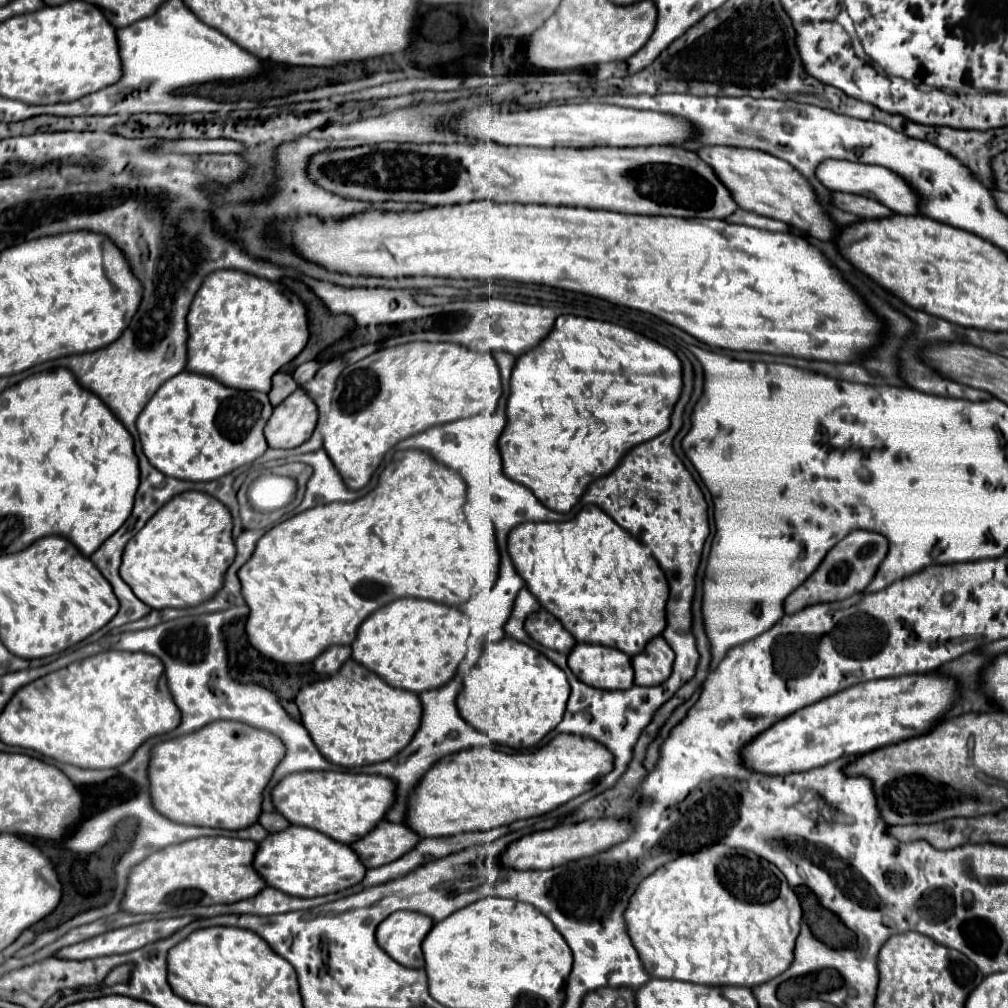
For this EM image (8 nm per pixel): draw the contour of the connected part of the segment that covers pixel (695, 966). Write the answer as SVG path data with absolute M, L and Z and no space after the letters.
M713 845L713 847L701 849L697 853L681 855L675 861L671 861L669 865L657 869L653 875L649 875L647 879L641 881L641 885L637 887L635 895L629 901L629 907L625 911L629 937L631 937L633 945L637 947L639 957L645 963L645 969L651 977L677 979L677 981L689 981L689 983L701 983L701 985L717 985L717 987L719 985L757 987L757 985L767 983L769 979L781 975L783 971L787 971L789 965L793 963L793 949L795 949L795 939L797 939L799 929L801 929L801 917L803 917L803 909L801 909L797 893L789 887L785 875L773 863L761 859L759 855L755 855L751 851L733 849L733 847L725 847L725 845Z

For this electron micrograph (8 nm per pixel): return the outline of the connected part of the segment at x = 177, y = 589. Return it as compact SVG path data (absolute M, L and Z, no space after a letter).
M201 491L179 493L127 543L121 579L151 609L195 607L221 589L225 571L237 555L231 529L231 513L221 501Z

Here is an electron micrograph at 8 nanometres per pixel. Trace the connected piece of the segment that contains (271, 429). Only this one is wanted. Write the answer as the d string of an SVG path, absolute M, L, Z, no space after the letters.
M297 389L289 395L281 405L275 407L267 427L265 437L269 447L275 449L291 449L305 443L317 425L319 411L315 401L305 393L305 389Z

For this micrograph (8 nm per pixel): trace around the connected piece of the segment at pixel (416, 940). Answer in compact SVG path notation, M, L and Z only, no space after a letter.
M395 911L377 927L377 943L397 963L423 969L421 943L431 931L433 919L415 911Z

